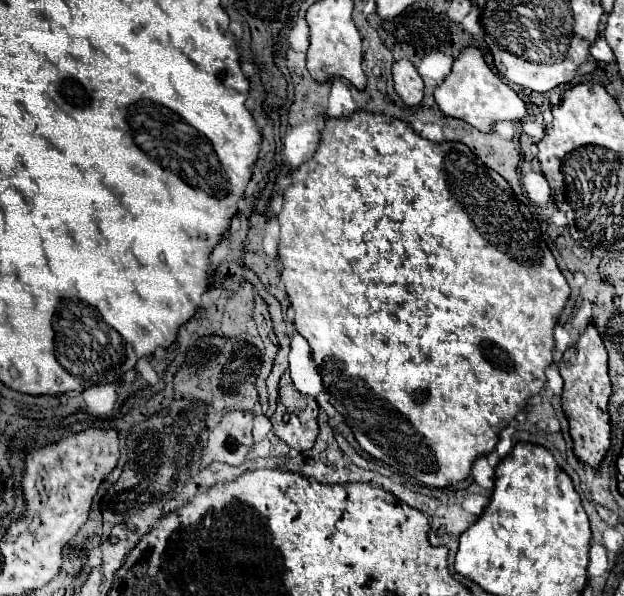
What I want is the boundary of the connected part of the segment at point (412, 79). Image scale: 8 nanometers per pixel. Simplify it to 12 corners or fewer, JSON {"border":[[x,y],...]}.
{"border":[[410,60],[394,62],[394,90],[420,104],[424,82]]}

